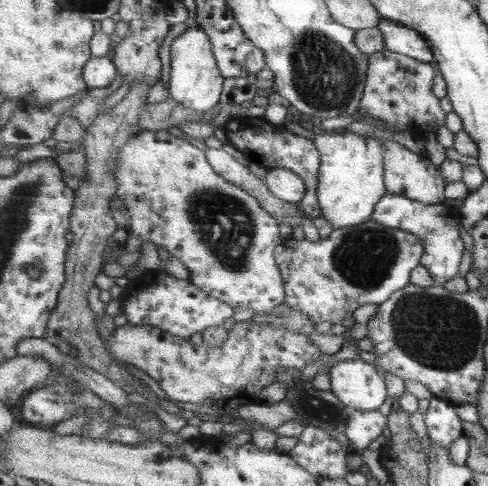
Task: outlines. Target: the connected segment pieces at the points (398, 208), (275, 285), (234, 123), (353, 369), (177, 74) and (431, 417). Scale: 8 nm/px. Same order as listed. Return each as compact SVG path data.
M387 193L375 207L372 219L385 226L403 229L405 232L413 232L415 236L421 236L422 242L426 245L421 264L429 270L436 284L442 285L443 282L453 280L458 275L465 254L459 214L454 203L425 204L406 196Z
M163 129L159 131L142 130L122 148L119 166L115 168L115 176L117 176L117 184L119 184L118 198L121 198L123 204L125 204L131 215L131 220L129 223L130 230L117 229L117 232L115 232L113 236L114 240L124 244L127 242L130 232L137 235L142 242L149 242L150 240L155 246L161 246L174 257L181 259L191 271L192 275L189 280L191 280L193 284L198 285L198 287L203 289L206 293L210 293L211 296L223 302L227 302L227 304L231 306L251 308L253 312L255 312L255 316L259 316L259 314L263 316L265 313L268 314L270 310L286 302L285 280L283 280L282 269L279 268L274 255L275 249L284 239L281 232L281 224L252 194L249 194L246 190L237 186L237 184L232 184L229 180L225 180L223 174L220 175L219 172L215 172L215 168L213 168L211 162L209 162L207 151L203 151L203 148L196 148L195 144L191 144L191 142L191 138L177 138L177 136L173 136L171 132Z
M238 116L225 123L230 144L251 162L268 169L286 168L291 172L298 173L307 184L307 193L302 200L301 208L312 217L321 217L322 208L318 199L318 187L320 182L320 166L322 156L314 139L311 136L299 136L292 134L286 128L277 128L267 122L264 117Z
M361 359L339 361L330 369L332 391L355 410L377 411L387 402L387 386L374 364Z
M197 24L190 26L186 31L175 38L171 50L171 76L169 81L170 96L185 108L191 108L195 112L207 112L219 104L223 94L225 77L215 60L213 44L207 32Z
M433 396L425 413L427 434L436 447L449 447L460 436L465 435L463 421L459 418L455 404Z

